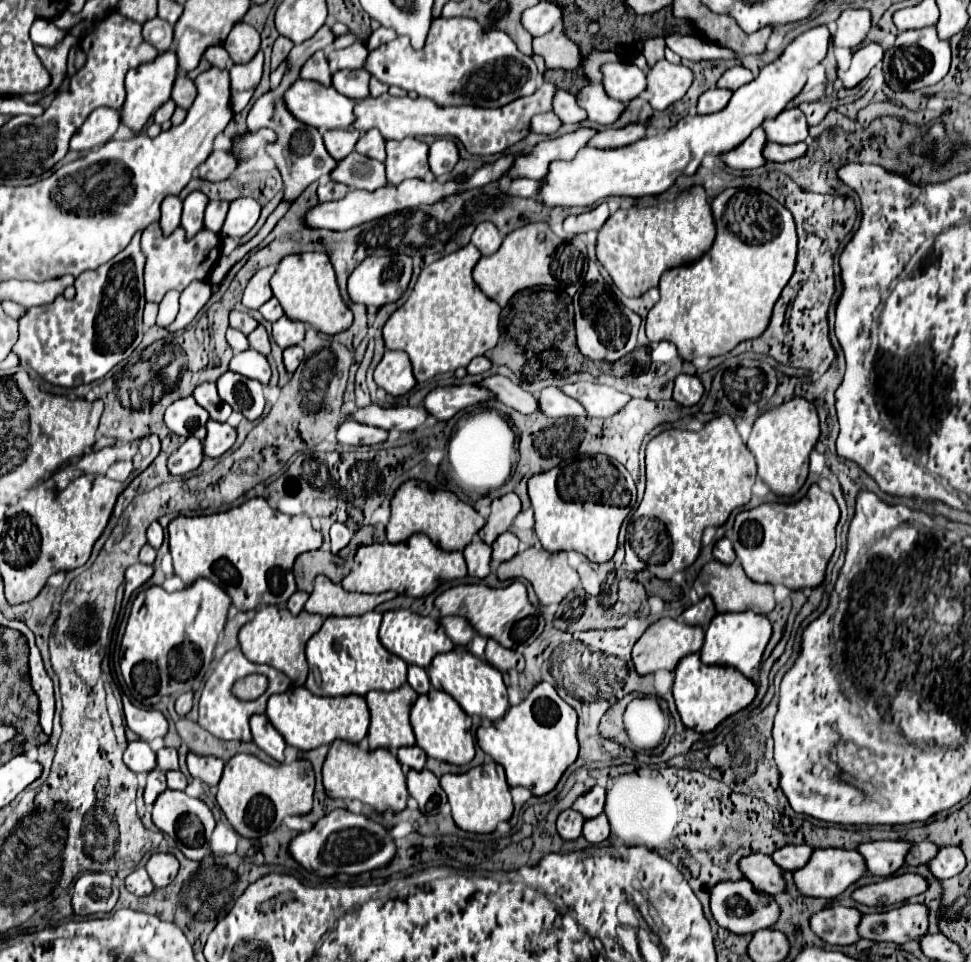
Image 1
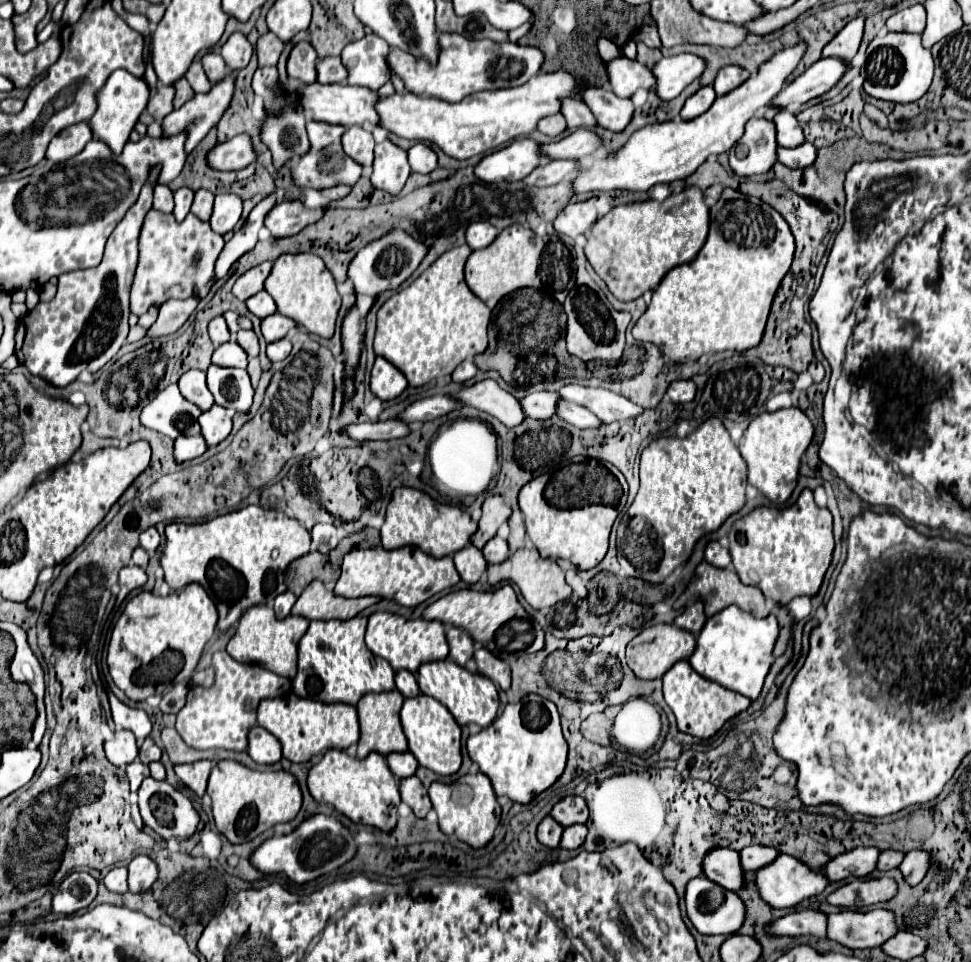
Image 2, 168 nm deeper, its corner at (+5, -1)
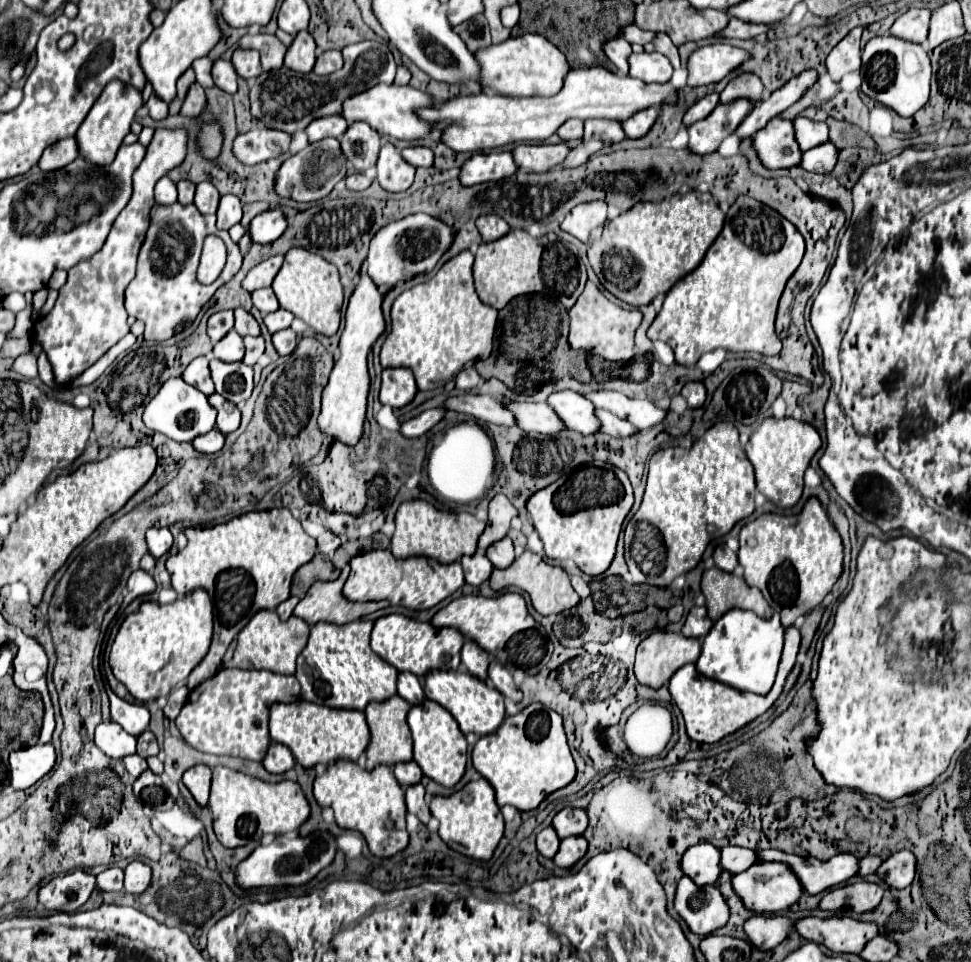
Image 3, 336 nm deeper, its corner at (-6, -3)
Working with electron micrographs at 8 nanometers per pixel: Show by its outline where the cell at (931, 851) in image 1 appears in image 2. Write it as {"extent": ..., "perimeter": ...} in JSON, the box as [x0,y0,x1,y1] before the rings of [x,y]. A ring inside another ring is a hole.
{"extent":[877,849,905,871],"perimeter":[[[893,849],[891,851],[883,851],[881,857],[879,857],[879,863],[877,863],[877,869],[879,871],[889,871],[893,867],[899,867],[903,857],[905,857],[903,851],[893,851]]]}

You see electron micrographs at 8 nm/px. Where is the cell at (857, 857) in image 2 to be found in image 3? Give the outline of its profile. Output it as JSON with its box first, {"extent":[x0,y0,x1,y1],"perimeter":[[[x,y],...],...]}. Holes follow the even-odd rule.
{"extent":[756,849,858,895],"perimeter":[[[778,849],[756,851],[756,861],[758,863],[778,861],[788,865],[790,871],[798,877],[802,891],[808,895],[816,895],[834,885],[844,883],[846,879],[856,875],[856,865],[858,865],[858,857],[850,853],[838,853],[828,861],[818,861],[814,857],[798,857]]]}

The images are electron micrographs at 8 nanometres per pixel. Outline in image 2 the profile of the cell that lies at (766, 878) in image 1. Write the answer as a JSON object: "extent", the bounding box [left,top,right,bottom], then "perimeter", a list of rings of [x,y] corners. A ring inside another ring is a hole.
{"extent":[703,849,745,891],"perimeter":[[[713,849],[707,853],[703,861],[705,875],[711,881],[717,881],[717,885],[731,889],[731,891],[741,891],[745,887],[745,871],[741,867],[741,855],[733,849]]]}

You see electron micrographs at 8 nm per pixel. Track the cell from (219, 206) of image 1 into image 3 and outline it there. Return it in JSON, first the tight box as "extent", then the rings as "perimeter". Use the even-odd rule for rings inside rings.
{"extent":[194,181,220,213],"perimeter":[[[204,181],[196,185],[196,195],[194,195],[194,205],[198,207],[198,211],[202,213],[214,213],[220,201],[220,193],[216,191],[216,187],[212,187],[212,183]]]}

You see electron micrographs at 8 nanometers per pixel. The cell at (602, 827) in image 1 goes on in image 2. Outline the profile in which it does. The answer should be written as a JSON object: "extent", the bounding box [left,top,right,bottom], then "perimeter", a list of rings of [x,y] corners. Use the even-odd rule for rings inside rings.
{"extent":[561,825,587,849],"perimeter":[[[573,825],[573,827],[565,827],[565,833],[561,837],[561,845],[563,849],[577,849],[585,843],[585,837],[587,837],[587,825]]]}

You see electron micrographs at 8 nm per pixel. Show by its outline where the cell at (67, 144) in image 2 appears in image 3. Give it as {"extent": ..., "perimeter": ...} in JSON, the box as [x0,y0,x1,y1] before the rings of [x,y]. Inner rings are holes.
{"extent":[38,137,78,171],"perimeter":[[[74,137],[62,139],[60,143],[54,143],[54,145],[46,147],[42,157],[38,159],[38,167],[42,171],[56,171],[56,169],[62,169],[68,163],[72,163],[76,157],[78,157],[78,151],[76,151]]]}

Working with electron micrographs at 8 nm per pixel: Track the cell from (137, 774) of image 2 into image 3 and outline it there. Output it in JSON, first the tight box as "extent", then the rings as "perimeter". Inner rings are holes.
{"extent":[122,753,146,777],"perimeter":[[[134,753],[134,755],[126,755],[126,757],[122,759],[122,763],[124,763],[126,771],[128,771],[132,777],[140,775],[140,771],[146,769],[146,759],[142,759],[138,753]]]}

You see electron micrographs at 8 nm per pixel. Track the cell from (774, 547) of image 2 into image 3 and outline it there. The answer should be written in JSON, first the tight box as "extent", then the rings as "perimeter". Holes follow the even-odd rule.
{"extent":[738,497,842,627],"perimeter":[[[810,497],[802,513],[786,517],[764,513],[740,531],[738,563],[744,567],[744,579],[758,587],[764,599],[780,613],[782,625],[790,627],[800,615],[806,615],[822,603],[842,573],[842,539],[816,497]]]}

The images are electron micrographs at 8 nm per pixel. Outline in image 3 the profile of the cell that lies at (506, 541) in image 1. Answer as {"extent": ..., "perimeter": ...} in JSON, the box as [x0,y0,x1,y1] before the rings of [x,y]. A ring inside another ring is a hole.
{"extent":[486,537,516,569],"perimeter":[[[508,537],[496,541],[494,545],[490,545],[490,547],[486,549],[486,557],[488,557],[488,559],[492,561],[492,565],[498,567],[498,569],[510,567],[512,561],[514,561],[514,557],[516,557],[516,555],[514,555],[514,545],[512,545],[512,541],[510,541]]]}

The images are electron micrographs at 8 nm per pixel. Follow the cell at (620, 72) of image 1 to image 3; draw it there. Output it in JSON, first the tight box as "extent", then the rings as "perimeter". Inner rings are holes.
{"extent":[630,53,672,83],"perimeter":[[[640,53],[630,55],[630,77],[642,79],[644,83],[666,83],[672,77],[672,65],[662,53]]]}

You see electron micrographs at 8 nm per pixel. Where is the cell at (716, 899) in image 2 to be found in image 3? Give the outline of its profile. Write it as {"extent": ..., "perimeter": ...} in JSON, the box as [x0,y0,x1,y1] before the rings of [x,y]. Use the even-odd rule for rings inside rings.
{"extent":[674,877,728,935],"perimeter":[[[682,877],[676,883],[674,909],[686,921],[688,929],[698,935],[710,935],[728,921],[728,905],[714,885],[696,887],[692,879]]]}

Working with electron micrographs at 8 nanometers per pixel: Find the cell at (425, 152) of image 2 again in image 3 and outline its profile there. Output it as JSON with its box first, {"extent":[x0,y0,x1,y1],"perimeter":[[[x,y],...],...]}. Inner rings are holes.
{"extent":[400,145,434,167],"perimeter":[[[422,145],[406,147],[400,151],[400,155],[414,167],[432,167],[432,161],[434,161],[434,153]]]}

